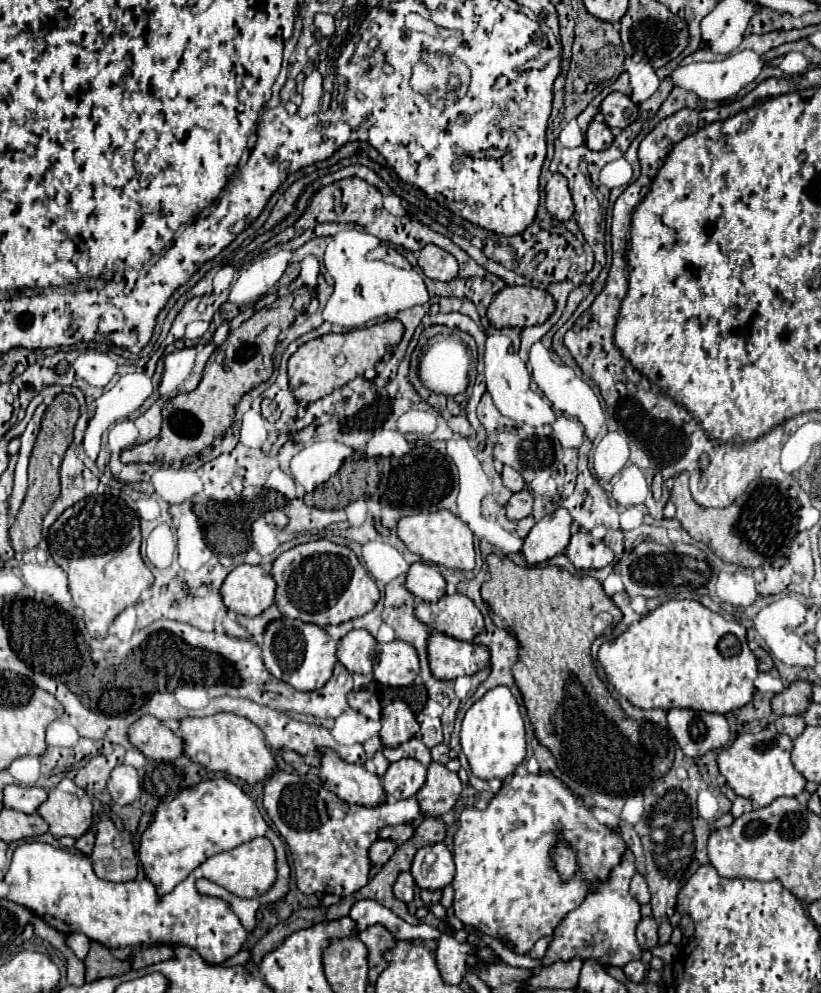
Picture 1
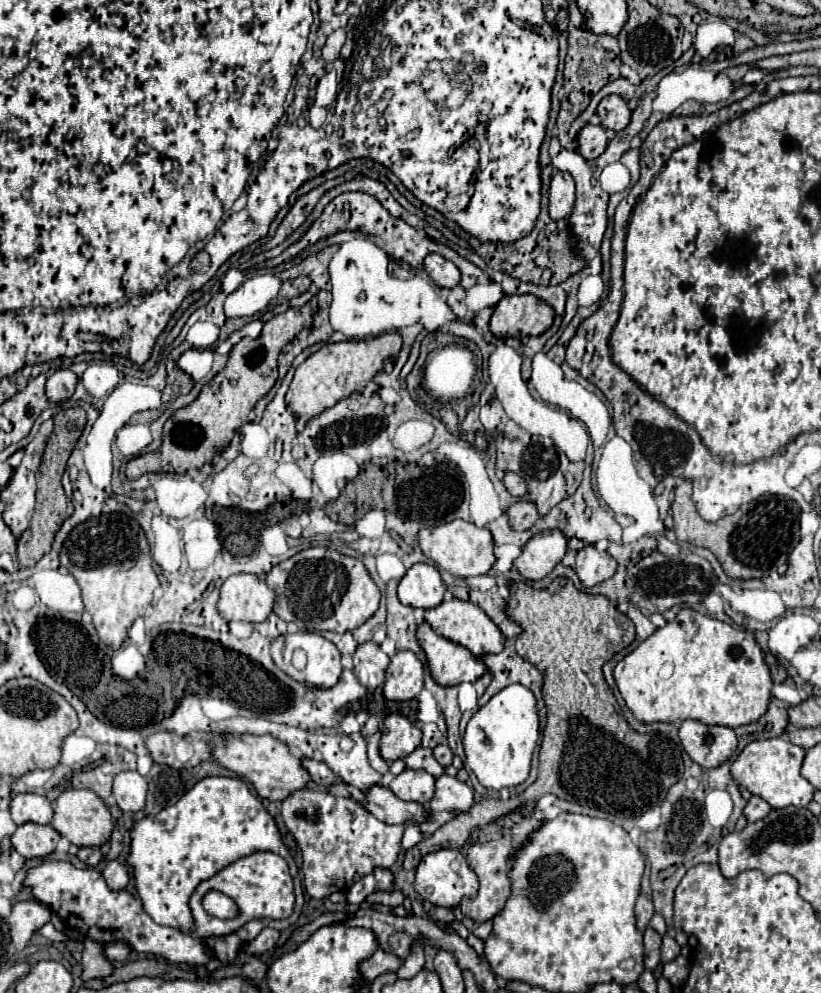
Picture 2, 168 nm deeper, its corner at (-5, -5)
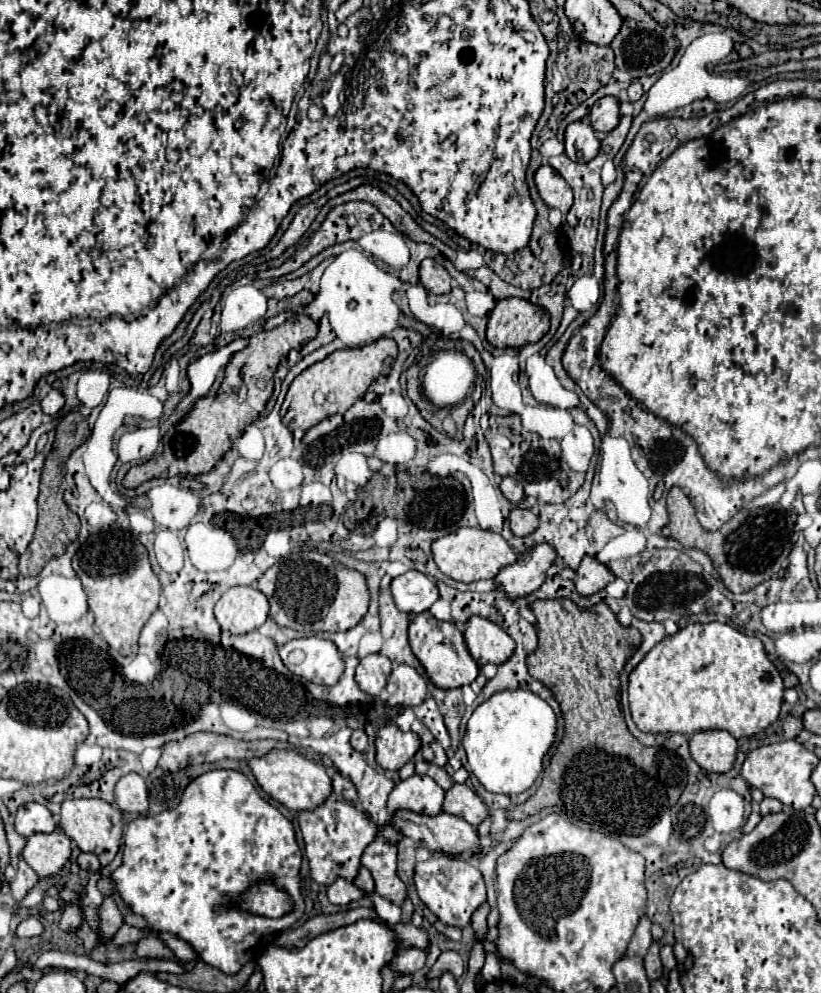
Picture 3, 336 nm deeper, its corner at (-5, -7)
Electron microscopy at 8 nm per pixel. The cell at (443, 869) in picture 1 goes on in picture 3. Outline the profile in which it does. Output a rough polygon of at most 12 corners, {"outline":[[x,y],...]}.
{"outline":[[463,858],[415,866],[423,904],[463,928],[485,902],[481,872]]}

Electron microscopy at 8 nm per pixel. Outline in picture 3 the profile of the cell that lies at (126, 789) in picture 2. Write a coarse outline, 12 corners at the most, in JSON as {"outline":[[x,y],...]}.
{"outline":[[125,774],[115,786],[119,810],[147,812],[147,786],[143,776]]}

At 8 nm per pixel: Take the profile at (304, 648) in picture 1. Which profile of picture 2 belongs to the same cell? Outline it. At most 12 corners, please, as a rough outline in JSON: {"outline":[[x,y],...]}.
{"outline":[[315,632],[285,634],[271,656],[307,686],[333,688],[337,646]]}

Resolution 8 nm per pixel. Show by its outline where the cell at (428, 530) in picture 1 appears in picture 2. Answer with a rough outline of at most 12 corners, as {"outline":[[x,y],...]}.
{"outline":[[465,520],[419,532],[427,558],[455,578],[495,564],[493,536]]}

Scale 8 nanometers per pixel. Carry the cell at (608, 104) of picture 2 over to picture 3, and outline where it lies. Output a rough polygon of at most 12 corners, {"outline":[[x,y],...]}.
{"outline":[[597,100],[591,108],[591,126],[611,132],[619,124],[619,100]]}

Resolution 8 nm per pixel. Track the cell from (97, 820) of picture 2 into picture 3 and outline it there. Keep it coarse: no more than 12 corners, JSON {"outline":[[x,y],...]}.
{"outline":[[65,800],[61,830],[105,868],[121,842],[121,810]]}

